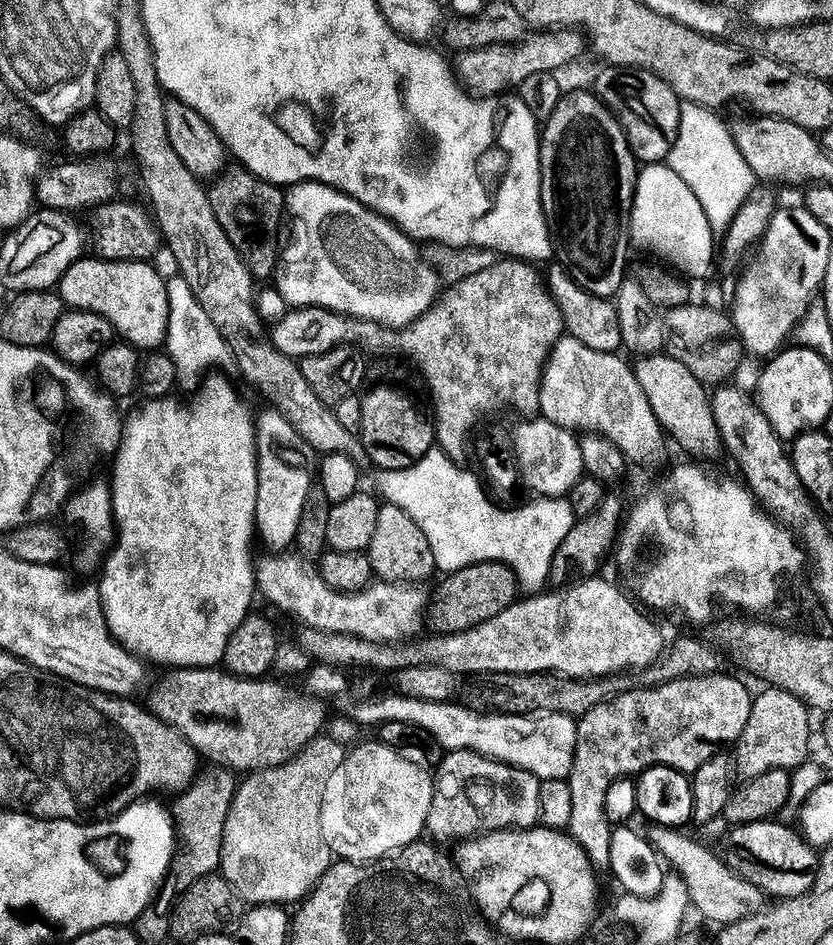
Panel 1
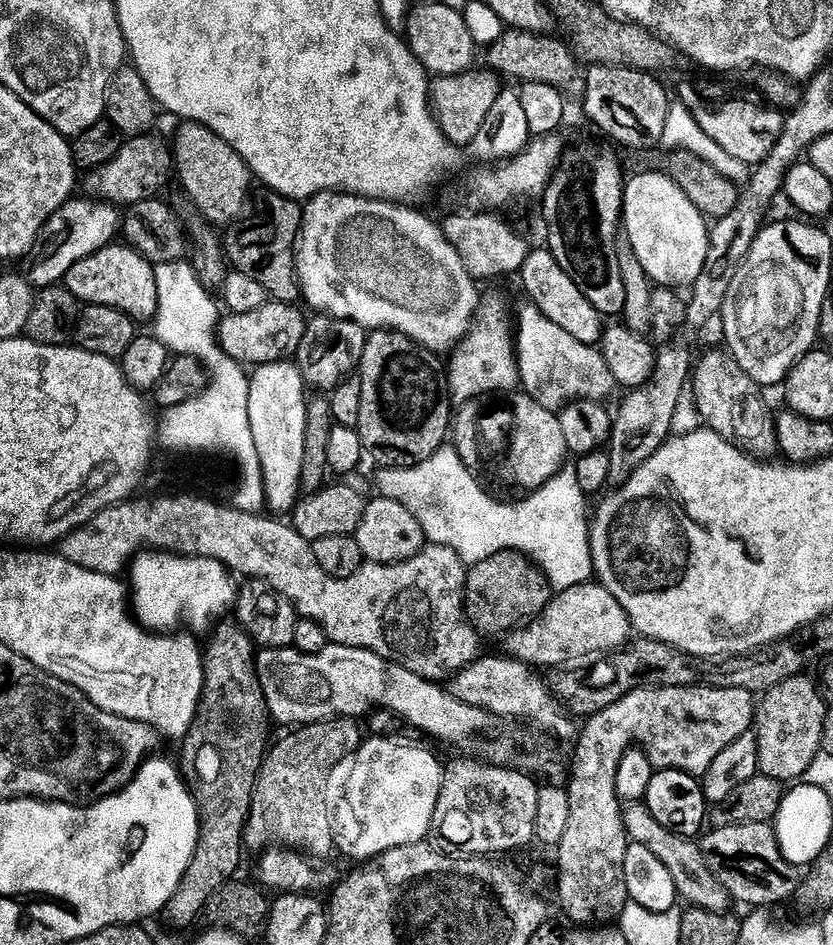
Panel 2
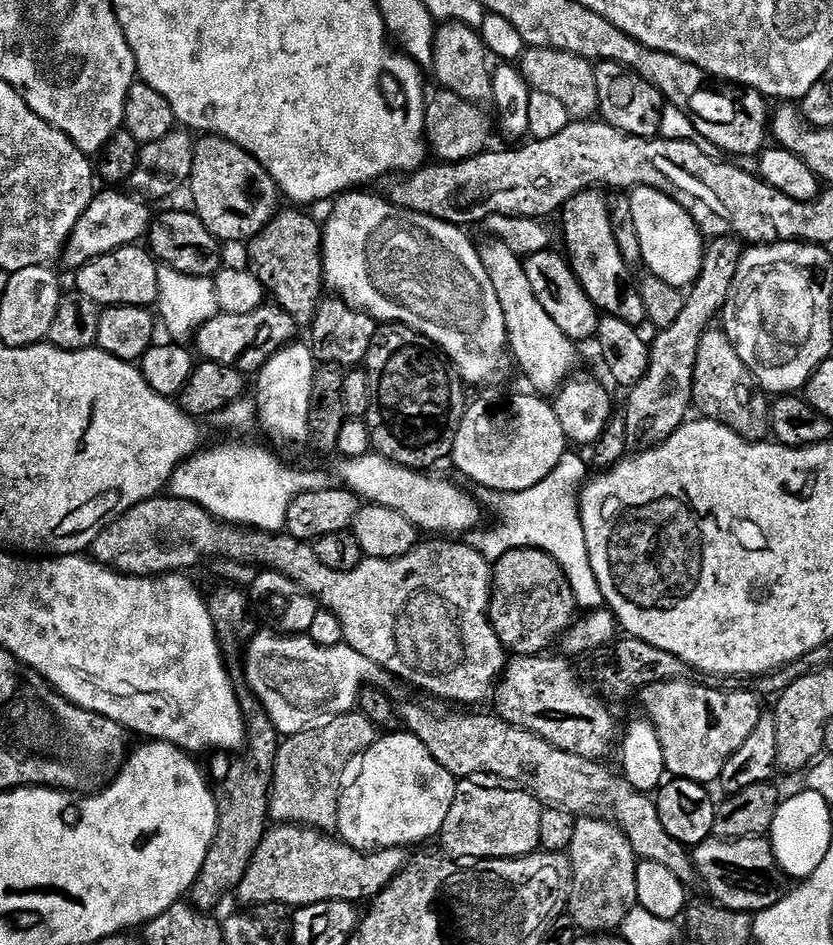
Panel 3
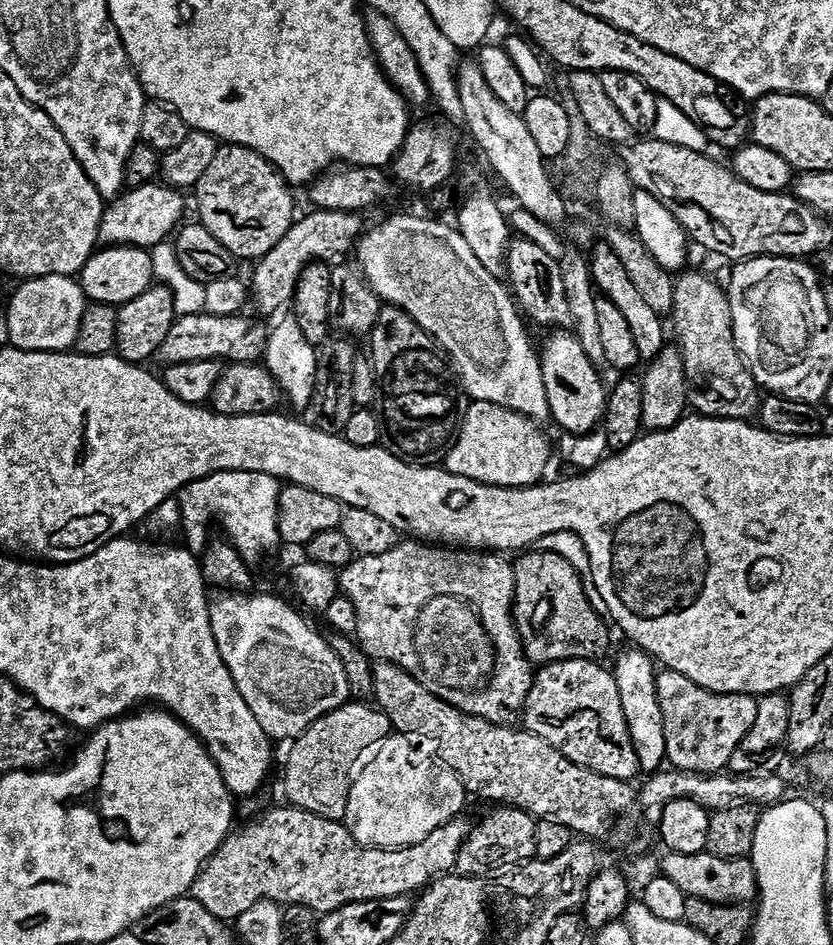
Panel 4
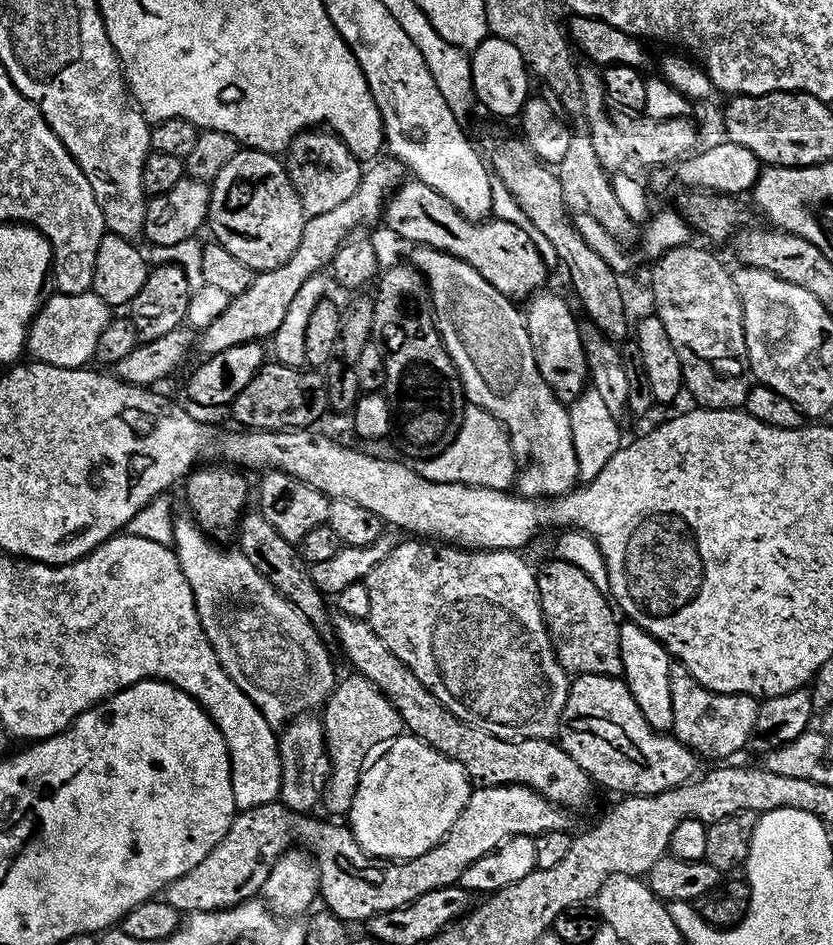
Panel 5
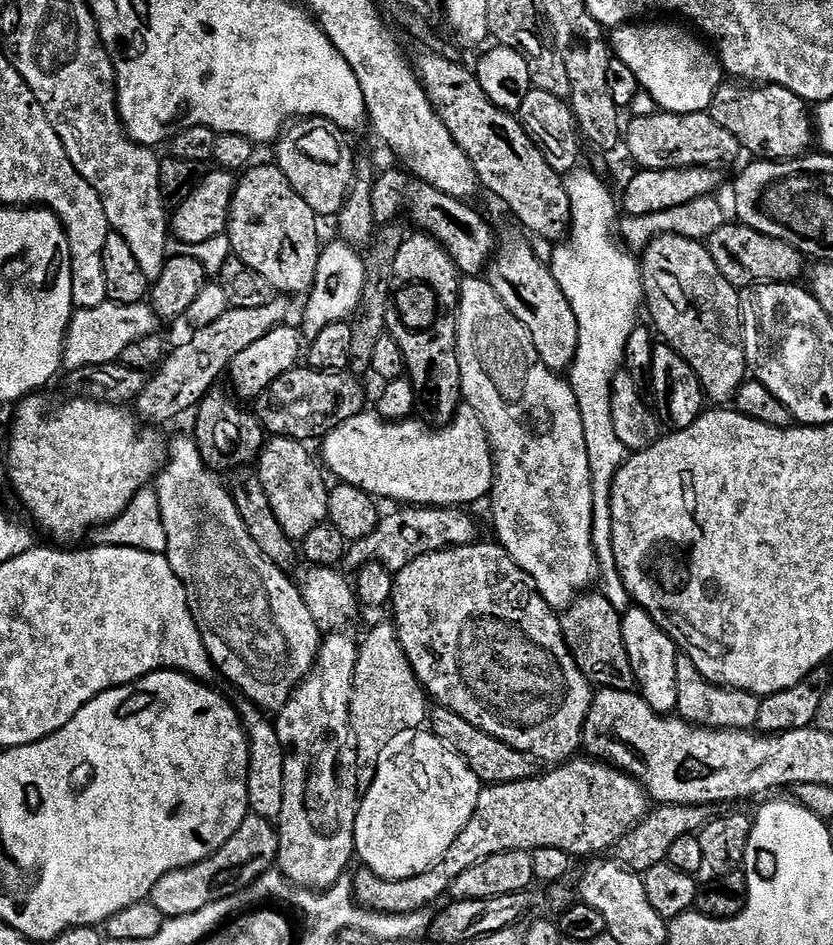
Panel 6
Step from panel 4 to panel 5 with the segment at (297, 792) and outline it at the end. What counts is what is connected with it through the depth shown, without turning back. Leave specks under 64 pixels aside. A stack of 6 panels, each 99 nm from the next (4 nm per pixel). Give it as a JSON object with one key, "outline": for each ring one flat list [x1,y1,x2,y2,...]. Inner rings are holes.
{"outline":[[352,674,352,677,350,677,349,680,341,679,339,681,336,691,332,693,332,699,329,700,326,705,326,713,327,712,328,714,325,720,322,720,322,727,326,737,326,752,329,752,329,754,332,756,340,756,340,757,337,758,336,769,333,770,332,777,330,777,328,780,328,793,325,794,324,800,326,803,328,803,328,808,330,811,333,812,334,815,347,817,349,813,351,813,352,811,352,803,354,802,354,798,356,797,356,791,360,789,360,778,361,776,363,776,366,767,366,759,364,760,364,755,367,754,368,748,377,747,376,749,379,749,381,746,387,746,391,744,393,740,397,740,399,736,405,735,406,729,404,726,404,719,401,718,395,705,393,705,391,701,389,701,387,697,385,697,383,693,379,691,379,689,374,687,372,683,369,682,368,679,366,679,365,676,361,676,359,674]]}

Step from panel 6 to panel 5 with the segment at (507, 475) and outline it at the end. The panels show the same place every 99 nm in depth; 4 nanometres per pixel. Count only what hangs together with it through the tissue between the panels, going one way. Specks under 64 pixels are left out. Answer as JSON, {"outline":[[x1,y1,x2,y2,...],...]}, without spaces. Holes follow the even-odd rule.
{"outline":[[417,245,411,249,409,263,420,272,421,277,429,284,430,296,440,296,442,304,448,304,450,296,454,294,455,304,462,304,462,308,454,308,455,317,448,318,442,330,448,332,441,335,444,346,450,354,455,366,459,369,461,377,464,377,464,394,467,403,473,408,486,410,493,418,503,426,512,440,512,448,517,457,528,459,528,465,523,465,518,476,519,495,529,499,555,498,566,496,569,492,575,492,581,483,580,463,574,446,574,434,572,433,572,412,561,400,553,394,550,386,542,378,542,374,536,365,536,355,532,349,532,339,528,333,528,325,513,301,498,291,493,284,486,282,478,270,474,270,456,256,448,252,436,251,433,248],[450,273,458,274,457,280,450,280],[458,282,468,284,468,290,458,292,452,286,458,286]]}

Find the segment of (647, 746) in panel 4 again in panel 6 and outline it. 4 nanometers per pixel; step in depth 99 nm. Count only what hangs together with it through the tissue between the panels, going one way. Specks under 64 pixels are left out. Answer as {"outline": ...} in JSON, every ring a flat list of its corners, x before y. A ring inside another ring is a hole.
{"outline":[[635,606,629,607,629,612,626,611,622,616,622,638,626,642,626,654,630,656,630,666,634,670,634,674,636,675,636,682,638,685,639,695,644,697,645,702,650,705,654,709,654,711,659,712,661,714,672,714,676,712,676,703,678,702,678,682,676,681,676,658,678,655,678,649,676,647,675,642,673,642,668,635,664,633,663,630,655,623,653,620,644,613,643,608,637,608]]}

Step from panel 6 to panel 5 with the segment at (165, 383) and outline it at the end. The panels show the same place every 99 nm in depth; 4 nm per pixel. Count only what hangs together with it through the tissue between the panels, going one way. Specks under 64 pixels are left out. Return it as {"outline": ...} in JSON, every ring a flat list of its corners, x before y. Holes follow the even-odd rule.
{"outline":[[395,158,384,159,377,159,365,171,362,186,358,194,350,198,350,202,338,206,335,210,330,210,330,214,311,217,305,223,302,246,298,246,298,254,294,254,294,258,290,258,286,266,273,272,259,273,253,285,229,303,226,314,222,314,218,322,203,329,198,348,200,352,201,350,205,352,205,357,217,356,239,344,267,341,267,336,268,339,275,337,282,322,286,322,286,314,290,314,290,310,296,305,298,294,319,277,316,275,323,268,327,269,331,265,339,254,340,247,347,244,355,233,352,231,355,228,372,228,379,220,381,223,385,219,389,200,406,183,406,167,402,161]]}

